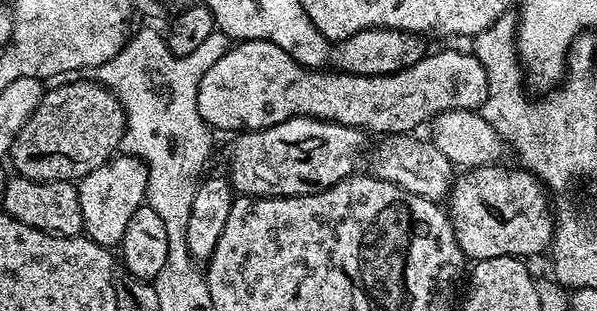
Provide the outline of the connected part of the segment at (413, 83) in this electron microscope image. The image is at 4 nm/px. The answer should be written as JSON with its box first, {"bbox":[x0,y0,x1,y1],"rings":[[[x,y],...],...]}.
{"bbox":[198,41,488,135],"rings":[[[240,41],[237,42],[227,53],[212,63],[212,67],[208,67],[208,71],[204,71],[204,79],[200,79],[200,87],[198,88],[198,110],[203,119],[211,130],[218,129],[234,129],[233,131],[249,131],[252,129],[267,129],[276,123],[284,123],[293,117],[315,117],[321,121],[331,121],[332,123],[340,123],[344,127],[352,127],[360,129],[367,135],[410,135],[422,125],[433,121],[436,115],[440,115],[449,109],[472,109],[481,110],[486,96],[488,95],[488,75],[484,75],[484,67],[480,67],[480,63],[474,57],[473,52],[457,53],[454,49],[442,49],[439,53],[427,52],[419,61],[412,63],[406,69],[401,69],[395,73],[385,73],[384,75],[356,75],[355,73],[340,73],[337,71],[315,71],[306,68],[296,59],[292,59],[292,55],[288,55],[288,51],[284,51],[280,47],[276,47],[276,43],[268,43],[267,41]]]}

